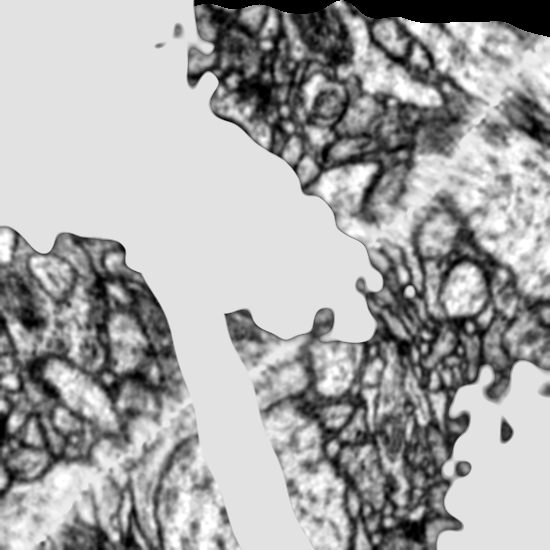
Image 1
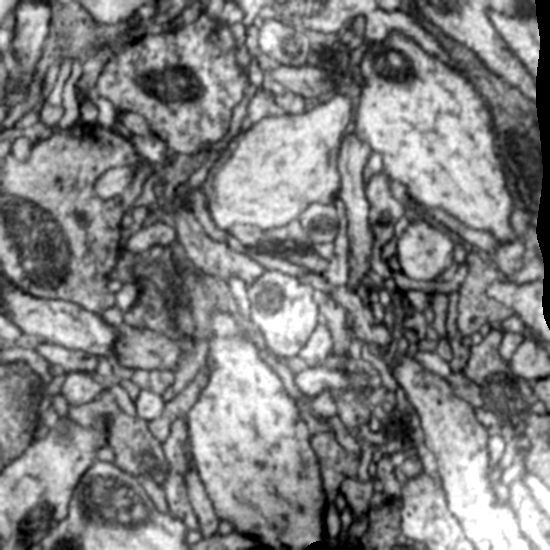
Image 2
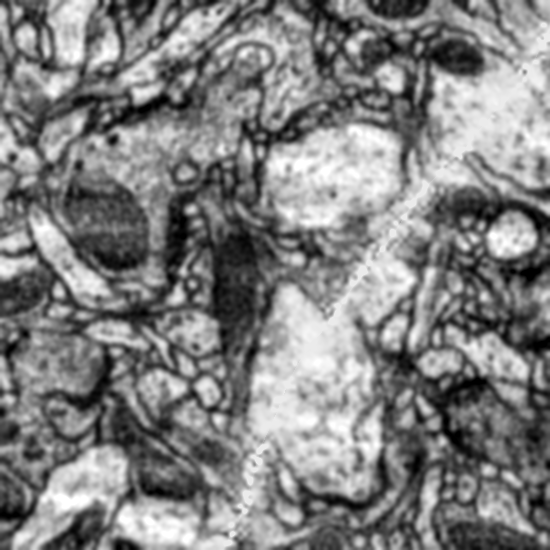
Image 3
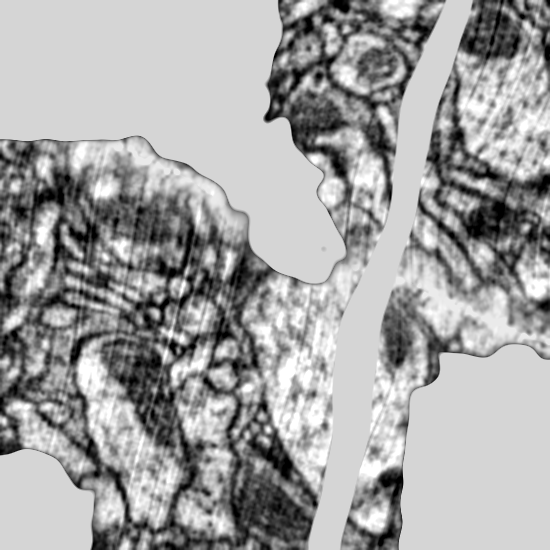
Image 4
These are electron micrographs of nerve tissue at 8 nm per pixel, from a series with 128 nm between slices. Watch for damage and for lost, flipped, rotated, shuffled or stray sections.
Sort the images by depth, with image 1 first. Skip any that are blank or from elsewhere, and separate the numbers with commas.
1, 2, 3, 4

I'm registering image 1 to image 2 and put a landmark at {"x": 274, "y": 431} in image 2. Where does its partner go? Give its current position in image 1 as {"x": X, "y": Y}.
{"x": 300, "y": 465}

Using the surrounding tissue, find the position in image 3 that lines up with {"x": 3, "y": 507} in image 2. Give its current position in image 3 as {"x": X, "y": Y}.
{"x": 64, "y": 492}

